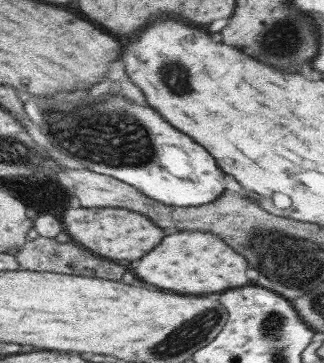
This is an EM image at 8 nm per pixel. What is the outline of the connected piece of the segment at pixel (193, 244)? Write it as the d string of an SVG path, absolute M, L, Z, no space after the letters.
M180 232L166 236L160 246L140 258L136 274L162 290L172 290L176 294L212 294L224 292L230 288L240 288L248 284L246 276L248 264L244 256L236 254L222 238L206 232Z

